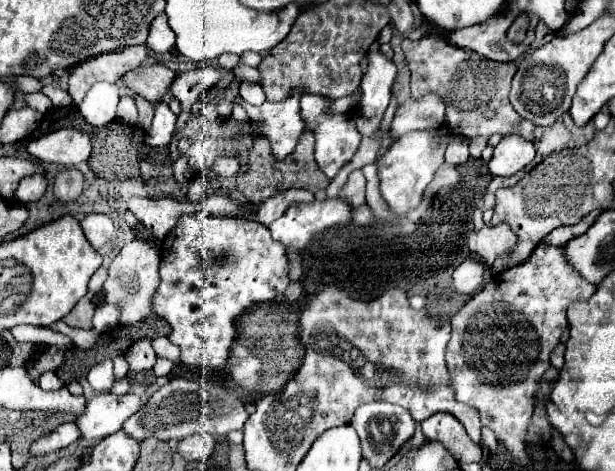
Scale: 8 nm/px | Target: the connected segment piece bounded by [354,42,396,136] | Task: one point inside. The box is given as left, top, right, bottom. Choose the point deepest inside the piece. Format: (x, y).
(376, 84)

